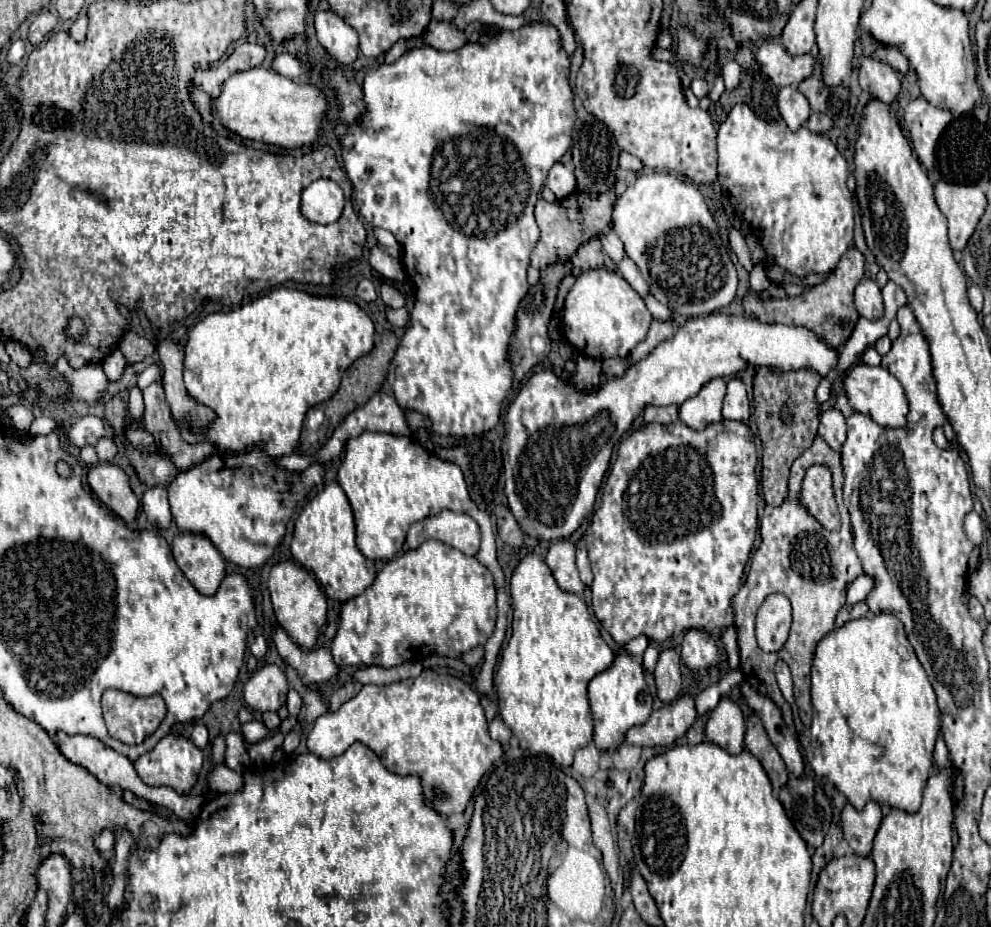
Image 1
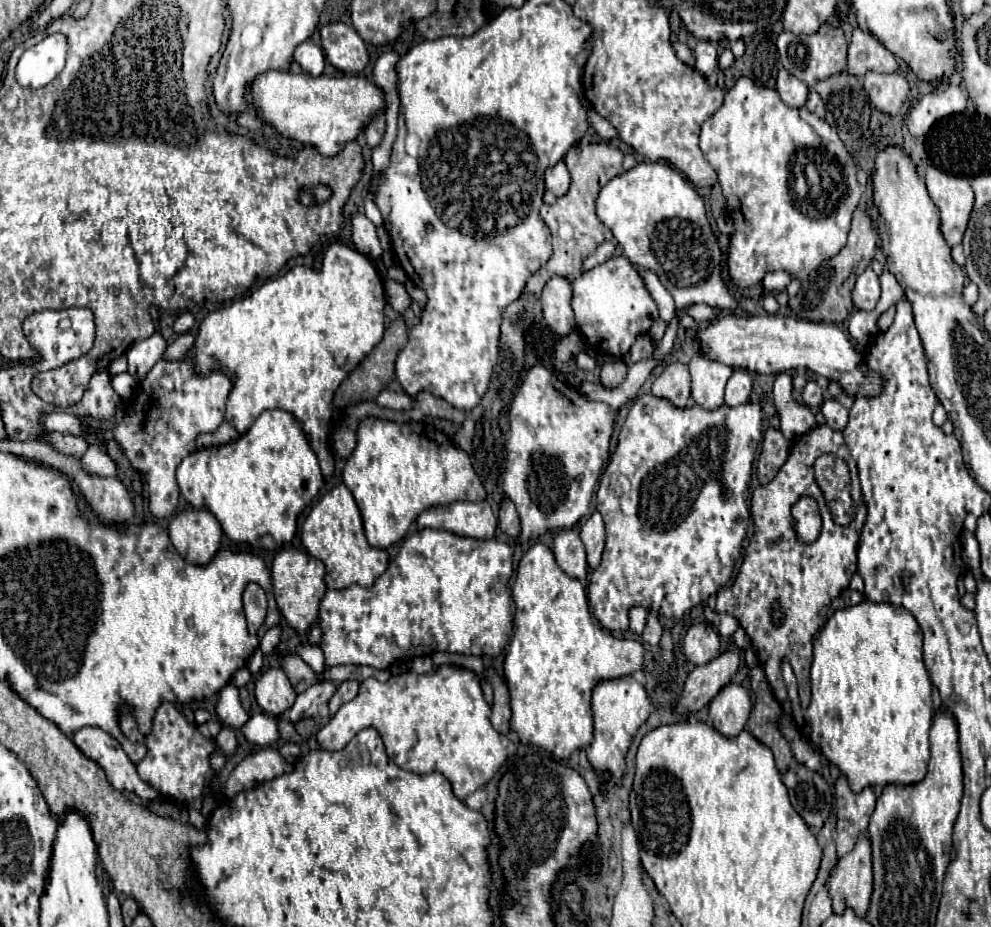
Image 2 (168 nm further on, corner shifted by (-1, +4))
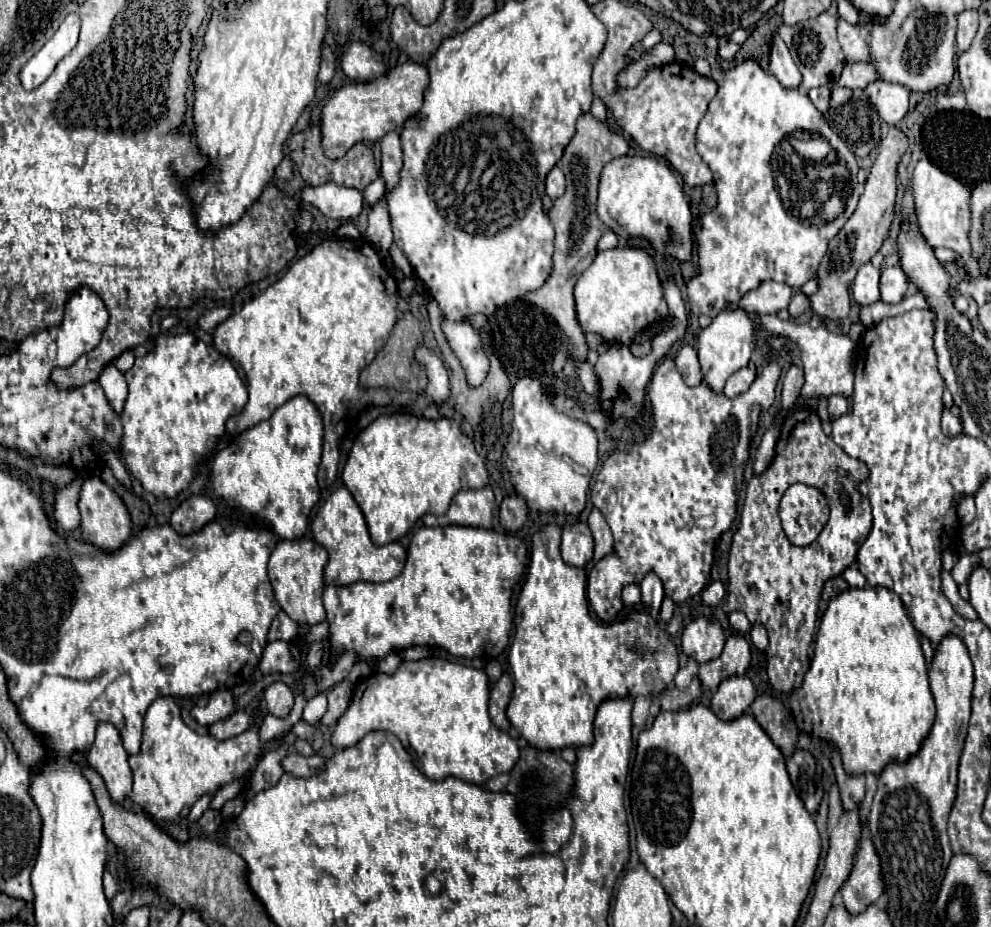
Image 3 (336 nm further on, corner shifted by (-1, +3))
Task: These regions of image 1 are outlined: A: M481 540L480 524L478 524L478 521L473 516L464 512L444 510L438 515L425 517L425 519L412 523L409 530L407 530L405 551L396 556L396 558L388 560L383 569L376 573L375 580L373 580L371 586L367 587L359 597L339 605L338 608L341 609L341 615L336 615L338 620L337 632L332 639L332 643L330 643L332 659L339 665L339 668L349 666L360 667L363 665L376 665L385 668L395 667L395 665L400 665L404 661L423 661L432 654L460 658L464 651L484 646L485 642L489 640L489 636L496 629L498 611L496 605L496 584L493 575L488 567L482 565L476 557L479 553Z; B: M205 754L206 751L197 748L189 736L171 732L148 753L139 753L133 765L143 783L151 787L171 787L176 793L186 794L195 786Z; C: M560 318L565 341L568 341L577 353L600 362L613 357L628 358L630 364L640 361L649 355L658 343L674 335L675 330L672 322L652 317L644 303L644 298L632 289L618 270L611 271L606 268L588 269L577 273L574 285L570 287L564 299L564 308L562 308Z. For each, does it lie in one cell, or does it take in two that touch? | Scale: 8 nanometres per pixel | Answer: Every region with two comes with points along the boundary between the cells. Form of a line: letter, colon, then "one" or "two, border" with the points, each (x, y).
A: two, border (406, 549), (413, 549), (428, 538), (432, 538), (475, 557)
B: one
C: two, border (653, 317), (646, 335), (629, 352), (628, 357)

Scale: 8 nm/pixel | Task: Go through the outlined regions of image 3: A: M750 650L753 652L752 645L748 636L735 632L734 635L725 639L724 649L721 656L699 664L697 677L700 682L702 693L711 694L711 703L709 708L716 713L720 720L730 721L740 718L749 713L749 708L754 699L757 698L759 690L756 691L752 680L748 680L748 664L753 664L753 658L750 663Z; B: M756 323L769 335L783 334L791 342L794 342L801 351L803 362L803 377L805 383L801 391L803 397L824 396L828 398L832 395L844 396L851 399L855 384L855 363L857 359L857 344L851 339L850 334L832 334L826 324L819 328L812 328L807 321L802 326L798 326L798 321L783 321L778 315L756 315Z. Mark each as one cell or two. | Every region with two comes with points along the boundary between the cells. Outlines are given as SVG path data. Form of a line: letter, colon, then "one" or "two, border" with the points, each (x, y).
A: two, border (747, 674), (727, 677), (711, 694)
B: one

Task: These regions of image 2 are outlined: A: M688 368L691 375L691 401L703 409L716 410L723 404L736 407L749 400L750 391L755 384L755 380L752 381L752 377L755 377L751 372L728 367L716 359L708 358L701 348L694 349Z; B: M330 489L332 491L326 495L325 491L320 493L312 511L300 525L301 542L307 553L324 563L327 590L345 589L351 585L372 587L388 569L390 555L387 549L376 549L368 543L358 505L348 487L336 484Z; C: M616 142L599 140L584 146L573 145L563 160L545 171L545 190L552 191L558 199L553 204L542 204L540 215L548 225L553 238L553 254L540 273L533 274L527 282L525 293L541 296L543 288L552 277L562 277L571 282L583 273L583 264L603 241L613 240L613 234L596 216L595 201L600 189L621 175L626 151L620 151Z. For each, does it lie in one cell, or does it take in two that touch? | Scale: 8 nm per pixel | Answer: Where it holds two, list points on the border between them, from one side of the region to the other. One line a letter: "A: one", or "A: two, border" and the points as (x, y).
A: two, border (735, 370), (731, 373), (725, 384), (725, 403)
B: one
C: two, border (563, 160), (569, 172), (570, 182), (567, 190), (557, 197)

